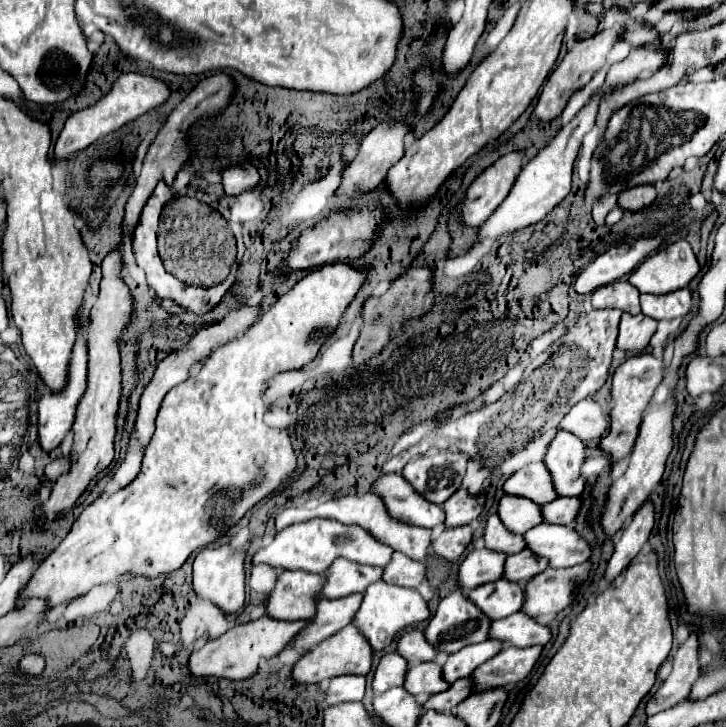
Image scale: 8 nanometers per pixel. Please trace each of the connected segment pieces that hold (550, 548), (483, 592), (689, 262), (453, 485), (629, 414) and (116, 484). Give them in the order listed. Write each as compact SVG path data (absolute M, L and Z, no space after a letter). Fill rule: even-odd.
M539 524L531 528L531 532L525 532L523 538L535 556L549 560L551 568L569 568L583 564L591 554L589 544L581 540L581 536L569 526Z
M503 578L495 582L481 584L469 592L469 600L489 618L505 618L519 612L523 604L523 588L517 582L507 582Z
M677 240L665 250L651 254L629 276L641 294L669 294L689 286L699 274L699 262L687 240Z
M437 452L425 454L411 460L401 476L433 504L443 504L461 484L465 476L467 456L459 452Z
M643 354L643 356L633 356L627 362L623 362L613 376L613 386L611 386L611 402L613 408L609 412L611 416L611 426L609 426L609 434L605 438L601 438L599 448L611 456L613 466L617 462L621 462L633 448L639 426L641 426L641 418L645 408L649 406L649 400L653 396L655 386L661 382L661 370L663 370L663 360L655 358L653 354Z
M127 452L123 464L117 468L117 472L113 474L113 480L111 480L111 486L105 494L111 492L111 488L123 488L127 486L137 474L139 474L139 468L141 468L141 454L131 454Z

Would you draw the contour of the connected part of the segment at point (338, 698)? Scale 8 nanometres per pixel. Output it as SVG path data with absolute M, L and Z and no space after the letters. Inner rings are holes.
M335 676L325 690L329 706L341 702L361 702L365 696L365 676Z

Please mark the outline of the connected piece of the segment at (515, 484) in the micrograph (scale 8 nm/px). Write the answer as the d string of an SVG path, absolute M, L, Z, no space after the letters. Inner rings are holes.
M531 462L517 470L511 478L507 478L503 490L509 496L529 498L537 506L543 506L557 498L555 490L551 488L551 476L543 462Z

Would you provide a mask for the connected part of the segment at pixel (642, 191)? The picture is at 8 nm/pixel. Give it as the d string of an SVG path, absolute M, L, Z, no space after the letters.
M629 188L627 192L619 194L619 206L629 212L639 212L647 206L651 206L655 200L655 188Z

